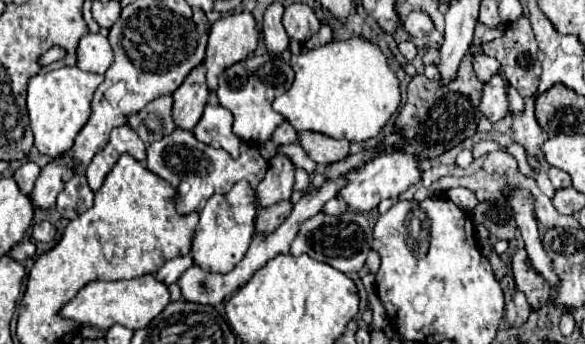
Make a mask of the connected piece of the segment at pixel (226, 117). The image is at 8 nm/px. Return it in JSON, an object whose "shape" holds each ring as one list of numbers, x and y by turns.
{"shape":[[207,104,199,124,193,128,193,134,197,140,213,146,213,148,223,148,227,150,233,158,239,158,239,150,243,140,233,134,233,114,219,106,219,104]]}

